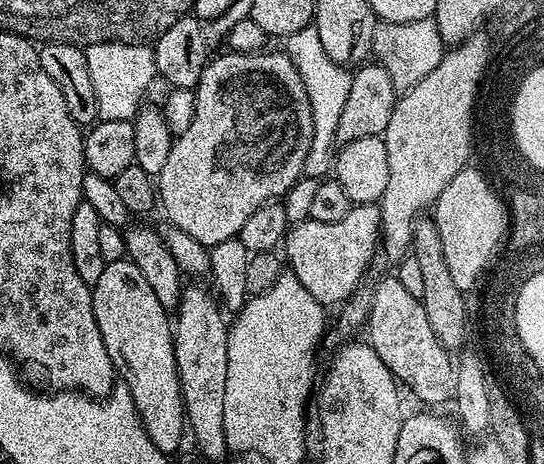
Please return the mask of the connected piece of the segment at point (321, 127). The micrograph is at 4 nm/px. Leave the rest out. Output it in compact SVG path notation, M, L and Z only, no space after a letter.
M308 25L302 30L288 36L284 42L284 51L295 69L302 77L303 86L306 88L307 98L310 101L312 138L310 150L306 154L306 162L303 163L303 177L305 179L325 179L335 165L335 156L338 148L336 134L339 115L346 104L346 97L352 81L351 73L341 64L336 64L326 54L326 50L319 41L315 25Z

